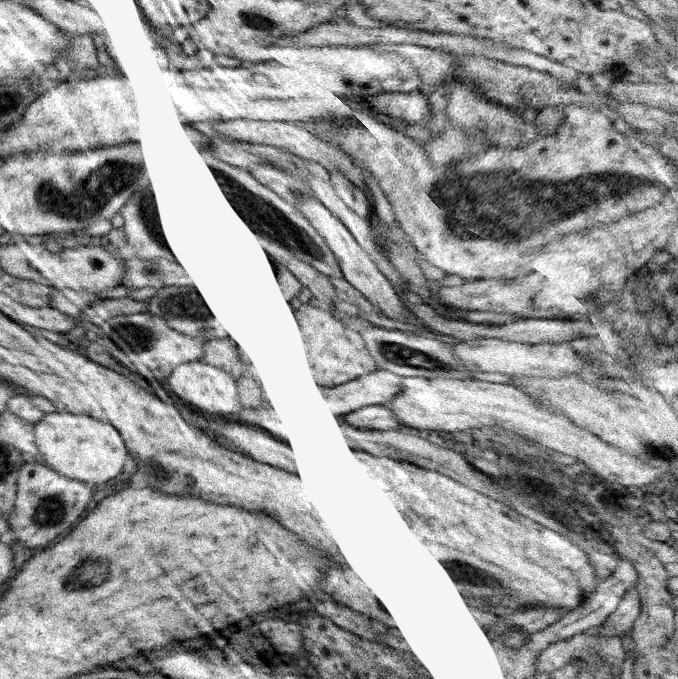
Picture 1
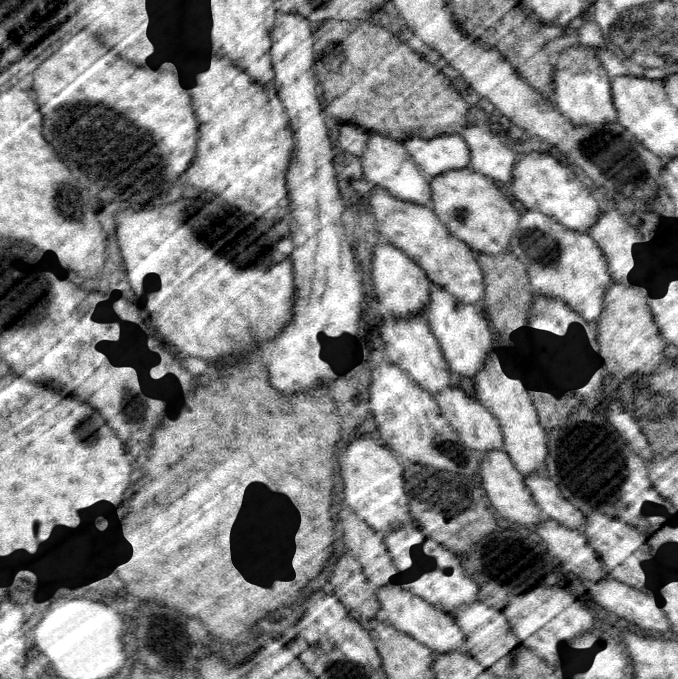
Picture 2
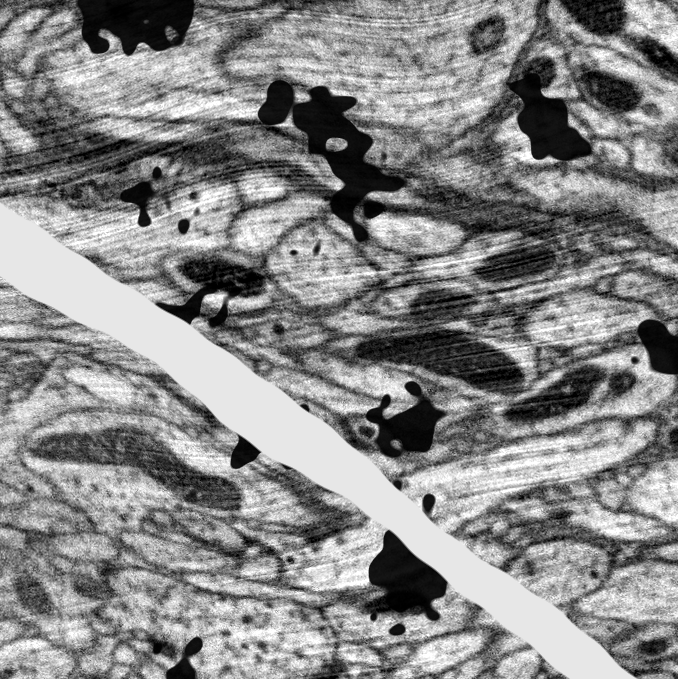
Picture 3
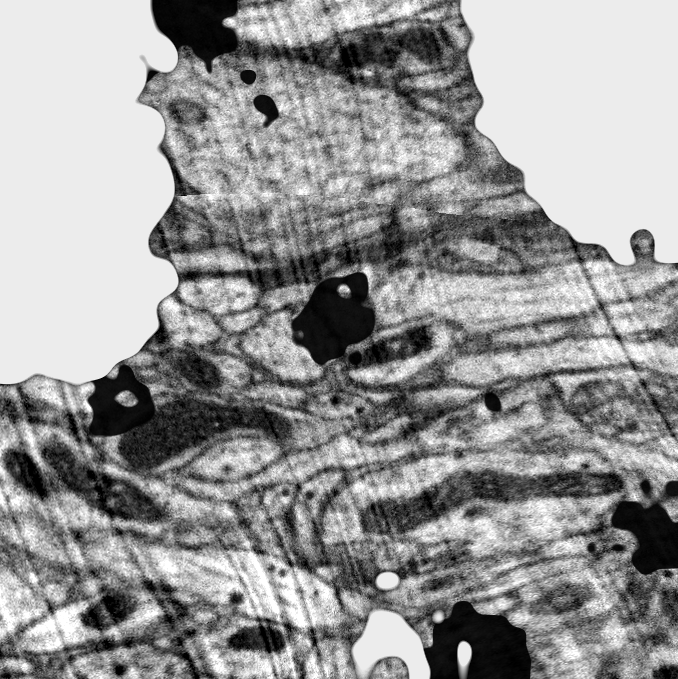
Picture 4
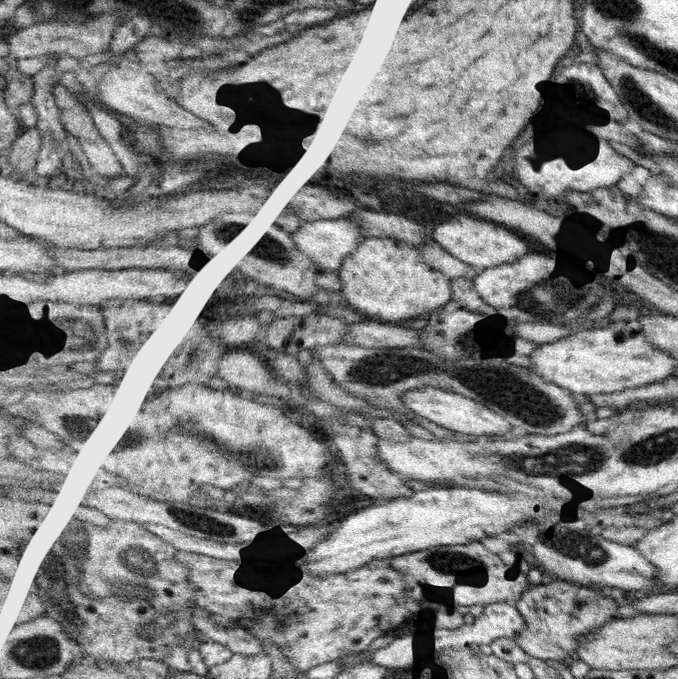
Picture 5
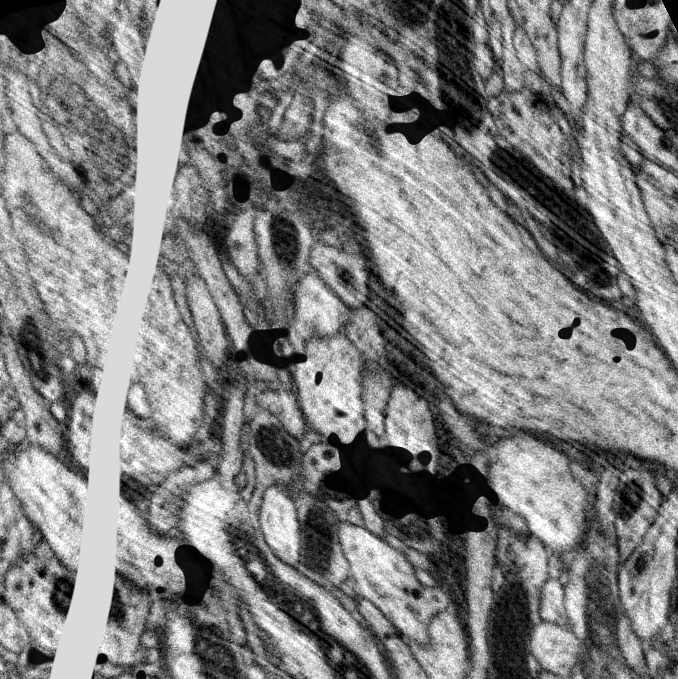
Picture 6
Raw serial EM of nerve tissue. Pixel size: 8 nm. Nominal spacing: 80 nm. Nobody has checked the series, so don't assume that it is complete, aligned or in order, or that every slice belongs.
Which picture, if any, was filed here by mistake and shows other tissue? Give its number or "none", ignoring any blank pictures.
2

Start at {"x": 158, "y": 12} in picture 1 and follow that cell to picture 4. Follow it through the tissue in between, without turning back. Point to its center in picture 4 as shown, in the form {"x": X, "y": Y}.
{"x": 126, "y": 678}

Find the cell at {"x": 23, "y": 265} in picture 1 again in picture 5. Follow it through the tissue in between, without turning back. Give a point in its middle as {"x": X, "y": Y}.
{"x": 619, "y": 358}

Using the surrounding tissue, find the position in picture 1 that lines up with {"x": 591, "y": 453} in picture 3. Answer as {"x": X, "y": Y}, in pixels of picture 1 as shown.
{"x": 97, "y": 110}

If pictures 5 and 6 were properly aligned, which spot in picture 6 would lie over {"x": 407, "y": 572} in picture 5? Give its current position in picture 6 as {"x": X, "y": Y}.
{"x": 36, "y": 573}

